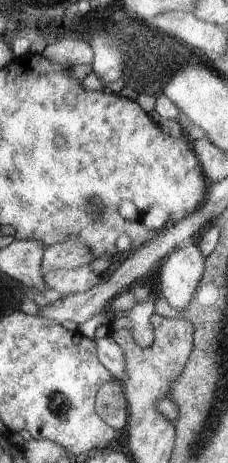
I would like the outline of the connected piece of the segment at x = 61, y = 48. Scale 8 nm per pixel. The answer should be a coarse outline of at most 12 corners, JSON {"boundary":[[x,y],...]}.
{"boundary":[[79,40],[47,42],[41,52],[49,62],[69,70],[91,66],[95,54]]}

